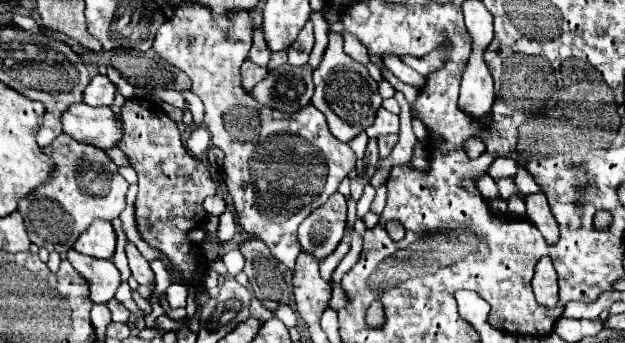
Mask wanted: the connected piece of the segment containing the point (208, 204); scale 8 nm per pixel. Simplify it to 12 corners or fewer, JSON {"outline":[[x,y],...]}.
{"outline":[[207,197],[203,207],[209,215],[221,215],[225,201]]}

